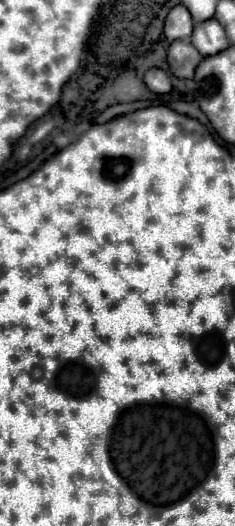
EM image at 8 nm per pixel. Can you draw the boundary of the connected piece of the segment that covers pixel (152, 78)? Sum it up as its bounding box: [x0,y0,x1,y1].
[144,68,172,94]

